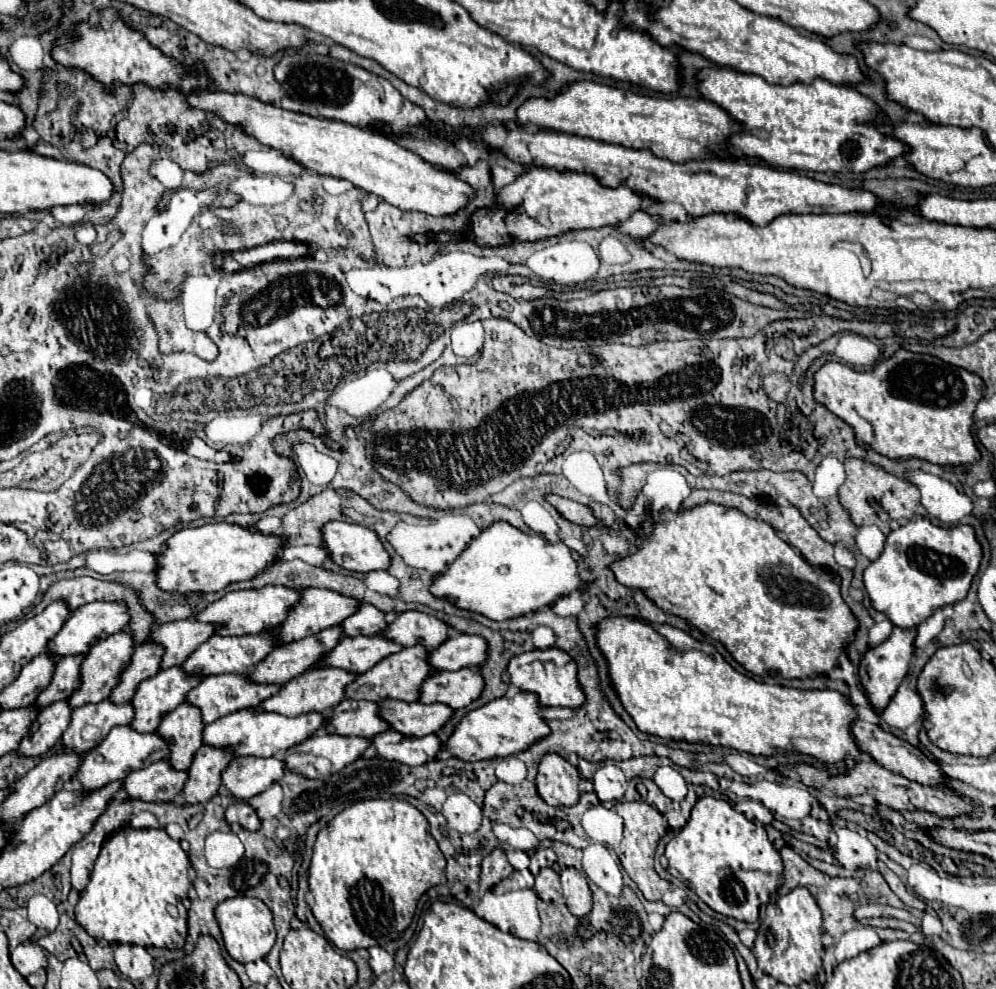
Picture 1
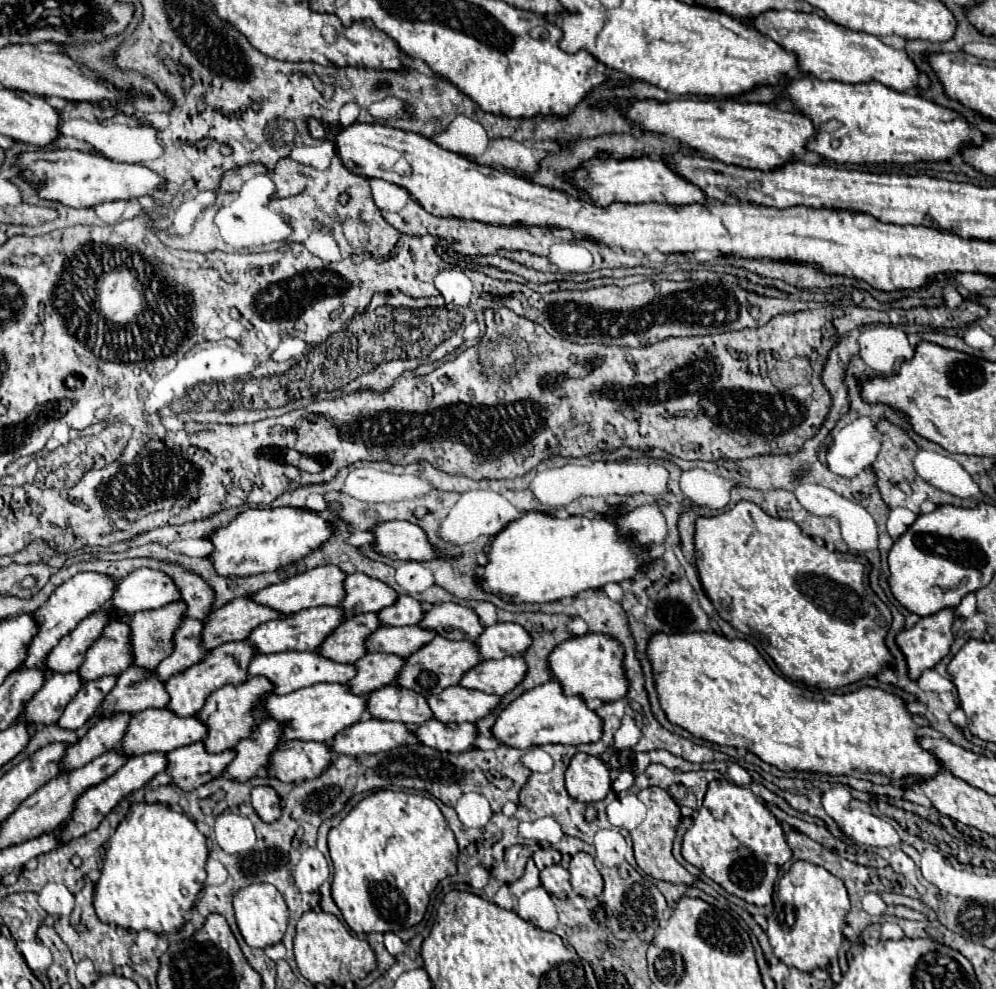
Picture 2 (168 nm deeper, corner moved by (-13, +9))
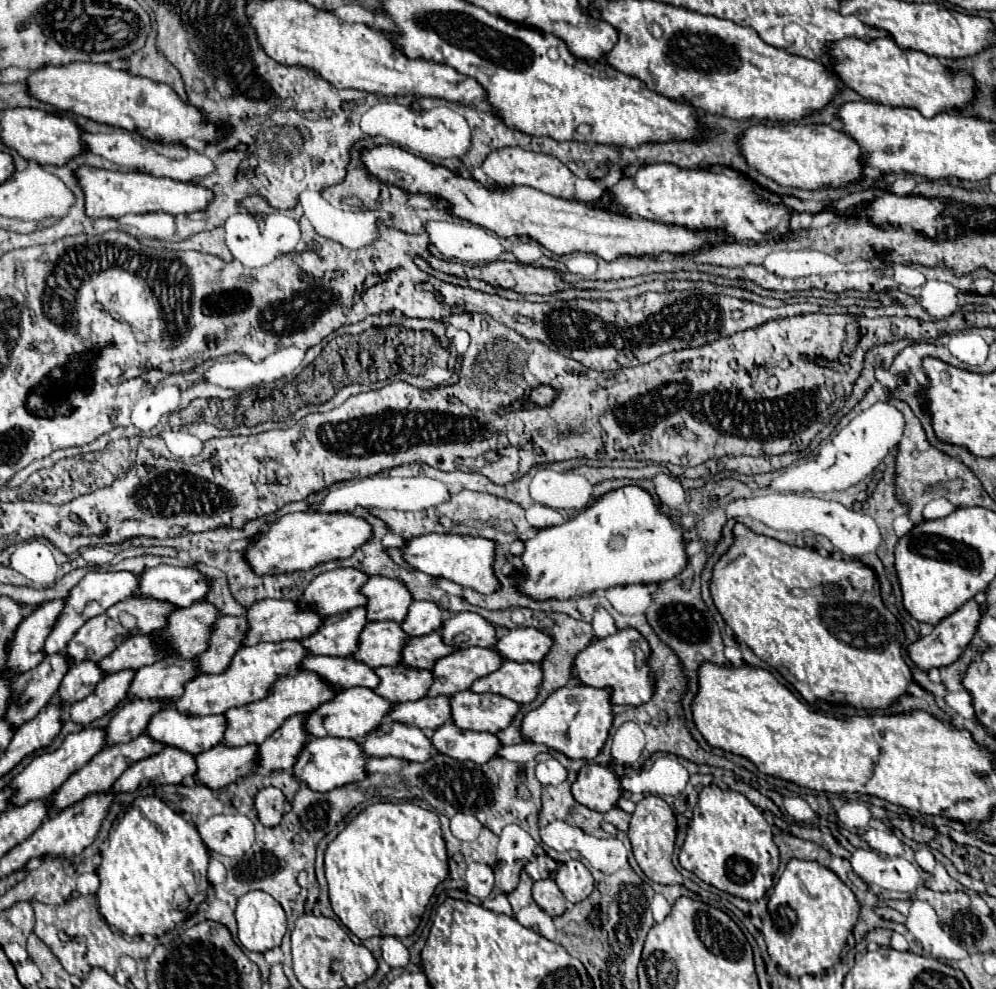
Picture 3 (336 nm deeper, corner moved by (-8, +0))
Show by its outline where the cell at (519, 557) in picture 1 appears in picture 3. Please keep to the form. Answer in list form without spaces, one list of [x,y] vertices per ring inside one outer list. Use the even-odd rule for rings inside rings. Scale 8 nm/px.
[[[625,486],[601,496],[593,506],[585,508],[565,524],[539,530],[533,538],[525,540],[525,550],[519,556],[523,566],[513,574],[513,588],[519,594],[541,602],[545,598],[569,600],[581,594],[625,584],[659,584],[675,578],[687,564],[685,542],[681,536],[683,530],[679,526],[673,526],[667,514],[659,514],[659,504],[651,498],[649,492],[637,486]]]

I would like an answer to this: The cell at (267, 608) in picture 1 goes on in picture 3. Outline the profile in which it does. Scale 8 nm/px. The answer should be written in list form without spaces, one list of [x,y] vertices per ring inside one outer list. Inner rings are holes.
[[[337,568],[323,572],[311,580],[303,598],[297,602],[301,610],[317,610],[321,616],[333,616],[363,606],[367,600],[359,592],[367,576],[355,568]]]

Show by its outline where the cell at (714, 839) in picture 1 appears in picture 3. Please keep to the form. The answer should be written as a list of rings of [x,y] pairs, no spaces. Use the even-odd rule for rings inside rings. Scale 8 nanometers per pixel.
[[[705,786],[699,794],[695,816],[689,822],[679,862],[703,882],[747,902],[759,902],[773,884],[779,868],[779,850],[761,808],[753,806],[739,792]]]

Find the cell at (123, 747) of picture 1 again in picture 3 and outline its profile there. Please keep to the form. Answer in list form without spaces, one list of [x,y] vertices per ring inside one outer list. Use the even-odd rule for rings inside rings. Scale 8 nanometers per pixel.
[[[167,706],[153,714],[145,734],[165,746],[179,748],[187,754],[199,754],[217,746],[223,740],[223,730],[225,718],[221,714],[197,718],[179,714],[175,706]]]

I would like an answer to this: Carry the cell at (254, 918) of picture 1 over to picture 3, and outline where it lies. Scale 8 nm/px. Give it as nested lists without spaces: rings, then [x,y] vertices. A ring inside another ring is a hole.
[[[261,890],[247,892],[239,898],[235,918],[239,928],[239,942],[245,950],[251,952],[267,952],[277,948],[283,934],[287,932],[281,904],[271,894]]]

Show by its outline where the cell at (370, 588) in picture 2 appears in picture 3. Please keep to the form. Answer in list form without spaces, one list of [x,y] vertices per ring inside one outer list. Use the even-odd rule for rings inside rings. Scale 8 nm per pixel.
[[[371,576],[365,586],[361,586],[361,594],[367,598],[365,610],[369,620],[403,622],[413,600],[409,590],[399,580],[383,576]]]

